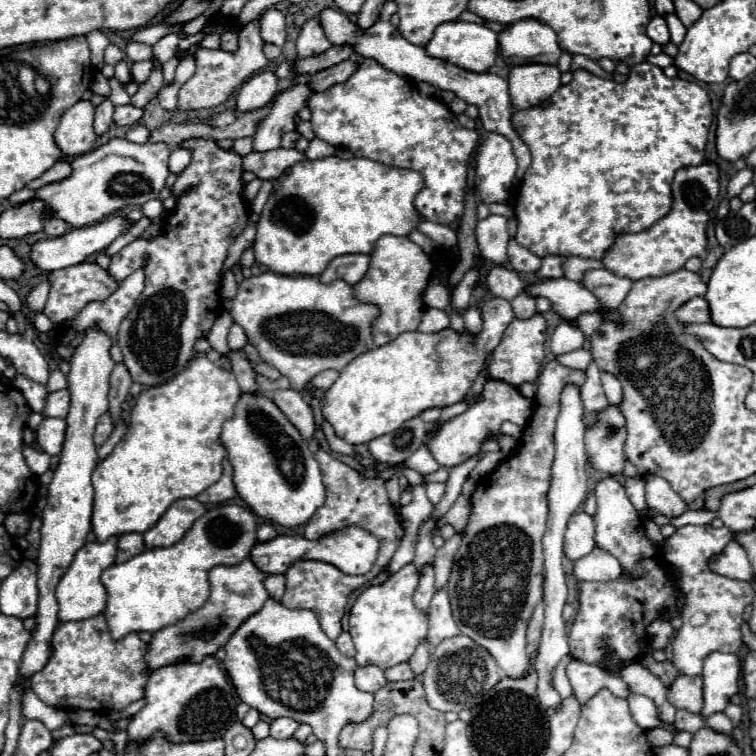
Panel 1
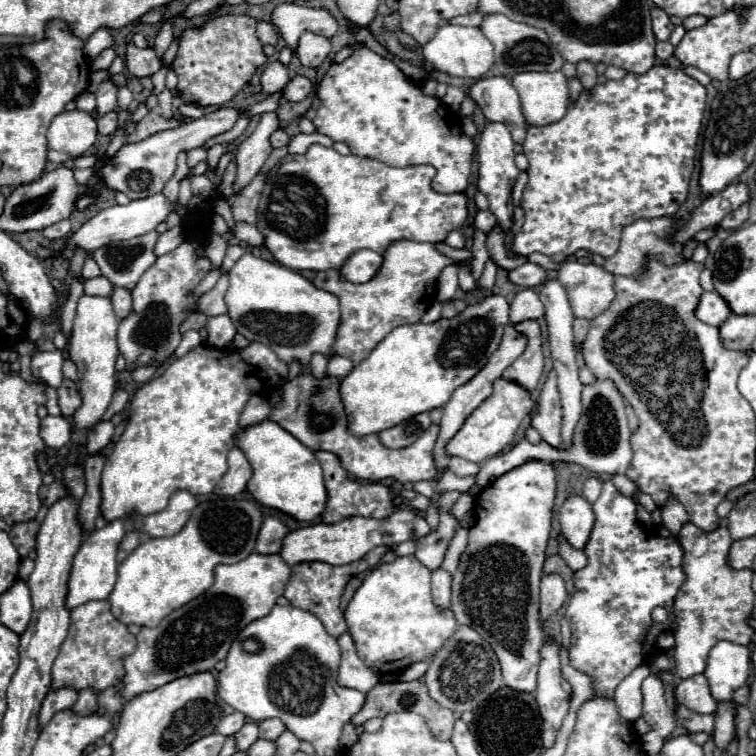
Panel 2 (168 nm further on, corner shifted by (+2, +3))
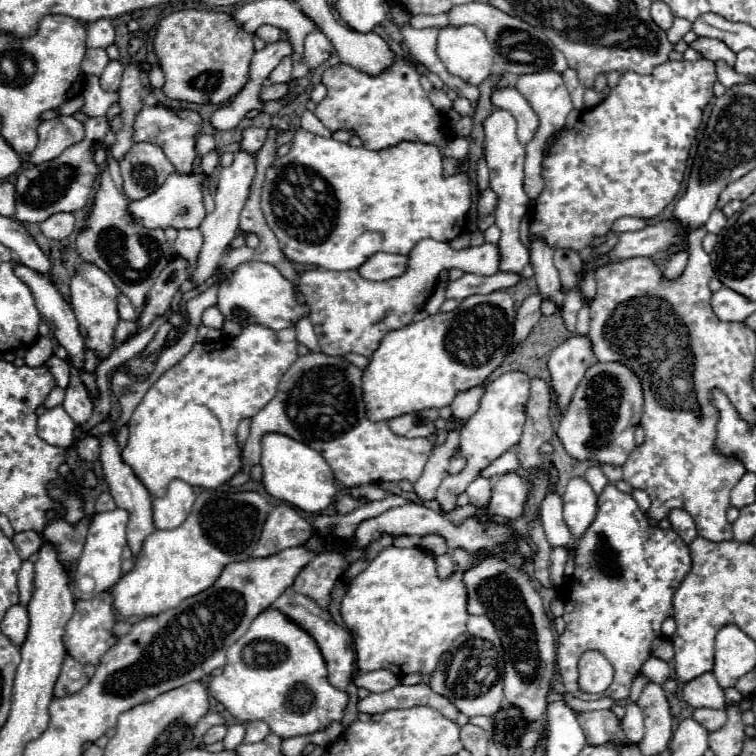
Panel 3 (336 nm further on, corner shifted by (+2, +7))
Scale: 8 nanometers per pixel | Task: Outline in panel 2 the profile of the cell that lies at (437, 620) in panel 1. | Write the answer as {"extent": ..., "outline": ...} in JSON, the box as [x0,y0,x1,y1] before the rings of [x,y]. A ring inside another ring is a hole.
{"extent":[431,570,451,610],"outline":[[[435,570],[433,572],[433,582],[431,582],[431,596],[437,608],[447,610],[449,608],[449,598],[451,598],[451,574],[445,570]]]}

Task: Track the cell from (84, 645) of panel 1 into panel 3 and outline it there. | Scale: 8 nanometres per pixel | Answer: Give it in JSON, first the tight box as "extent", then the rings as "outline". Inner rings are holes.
{"extent":[65,592,115,664],"outline":[[[101,592],[101,596],[95,596],[91,600],[77,600],[75,602],[75,614],[73,618],[67,622],[65,628],[65,648],[71,656],[75,656],[75,660],[79,660],[81,664],[99,664],[99,658],[111,648],[111,644],[115,644],[115,636],[111,634],[115,620],[113,620],[113,612],[111,612],[111,594],[109,592]]]}

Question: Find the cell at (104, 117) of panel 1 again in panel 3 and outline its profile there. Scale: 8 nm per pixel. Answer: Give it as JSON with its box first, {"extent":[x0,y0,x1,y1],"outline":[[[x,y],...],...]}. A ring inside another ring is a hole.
{"extent":[101,60,123,92],"outline":[[[111,60],[107,64],[107,68],[101,74],[101,86],[103,90],[111,90],[115,92],[115,88],[119,88],[119,80],[123,76],[123,66],[117,60]]]}

